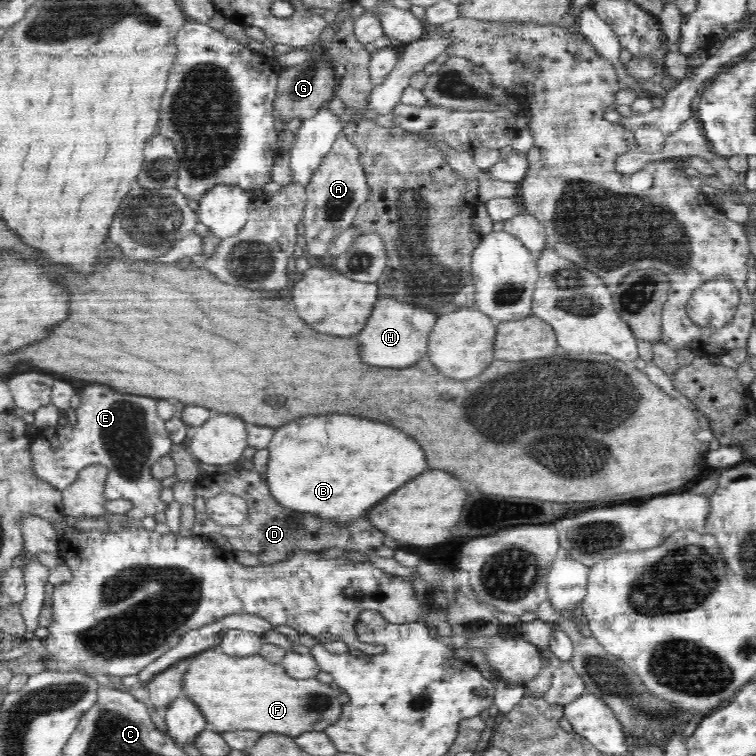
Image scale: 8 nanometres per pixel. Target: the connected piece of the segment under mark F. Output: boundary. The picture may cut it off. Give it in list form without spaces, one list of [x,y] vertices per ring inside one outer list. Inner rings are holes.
[[[217,648],[207,649],[206,651],[200,651],[192,658],[187,659],[187,670],[184,674],[184,680],[182,680],[182,687],[184,687],[185,696],[190,699],[190,701],[196,703],[196,707],[202,712],[202,715],[206,718],[208,727],[211,730],[216,730],[218,733],[230,732],[232,730],[255,730],[256,732],[262,733],[278,733],[283,734],[289,737],[300,736],[304,732],[314,732],[314,731],[324,731],[328,729],[328,726],[332,727],[332,724],[340,721],[342,717],[342,703],[338,701],[339,693],[337,690],[332,689],[329,683],[323,682],[318,677],[307,678],[298,680],[292,678],[285,673],[285,670],[282,668],[282,665],[279,663],[272,663],[265,660],[262,656],[251,655],[251,656],[242,656],[242,657],[232,657],[222,652],[218,651]]]

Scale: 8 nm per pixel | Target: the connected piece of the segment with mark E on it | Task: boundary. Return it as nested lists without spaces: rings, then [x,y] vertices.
[[[90,384],[78,393],[81,404],[72,410],[69,424],[42,429],[42,438],[50,442],[50,448],[38,450],[40,434],[32,440],[30,452],[35,477],[61,491],[72,484],[86,466],[100,464],[108,469],[104,484],[106,500],[124,499],[134,503],[134,508],[125,515],[141,520],[164,512],[168,504],[159,498],[164,487],[152,476],[151,468],[162,456],[170,454],[173,442],[165,429],[165,420],[158,416],[156,400],[120,394],[102,384]]]

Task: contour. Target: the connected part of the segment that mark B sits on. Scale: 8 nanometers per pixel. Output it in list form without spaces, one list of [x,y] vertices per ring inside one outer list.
[[[346,414],[306,416],[288,422],[276,430],[267,449],[269,460],[266,466],[266,482],[272,497],[288,509],[310,513],[330,523],[362,519],[374,504],[378,504],[396,488],[410,482],[428,468],[422,448],[404,432],[382,422],[354,418]]]

